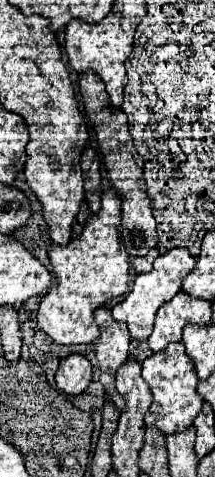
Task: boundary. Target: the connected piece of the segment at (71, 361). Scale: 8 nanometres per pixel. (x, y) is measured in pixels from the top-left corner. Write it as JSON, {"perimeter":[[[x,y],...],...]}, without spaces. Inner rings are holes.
{"perimeter":[[[68,355],[56,373],[56,385],[66,395],[82,395],[92,383],[92,365],[82,355]]]}

